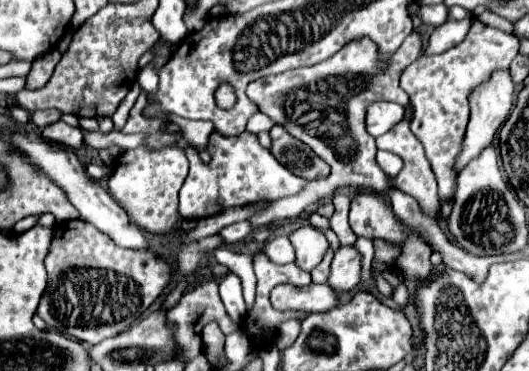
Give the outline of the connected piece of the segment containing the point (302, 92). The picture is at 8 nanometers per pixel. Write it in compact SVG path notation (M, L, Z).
M412 31L406 41L398 47L398 51L390 57L388 65L380 65L380 53L374 41L370 39L358 39L344 45L334 57L320 61L312 67L300 67L286 71L282 75L268 75L262 79L256 79L248 85L248 97L258 103L260 111L272 117L278 125L282 125L290 135L306 143L314 153L318 153L330 167L332 173L324 181L310 181L306 183L306 189L302 193L296 193L294 197L278 199L268 209L264 209L260 215L250 217L250 223L258 229L262 225L300 215L308 205L316 203L320 197L334 195L338 189L362 189L362 191L374 191L388 197L394 215L402 219L410 229L422 235L422 239L428 241L428 245L442 253L444 265L448 265L454 271L466 273L476 283L482 283L486 279L486 271L492 263L502 261L506 254L493 256L476 256L464 253L456 243L450 243L448 235L440 229L438 221L430 215L426 215L416 199L410 195L398 191L392 187L388 175L378 167L376 163L376 143L374 137L366 131L366 107L374 101L386 101L386 99L406 99L408 93L400 89L398 81L402 71L414 63L420 57L422 51L422 37L420 33Z

